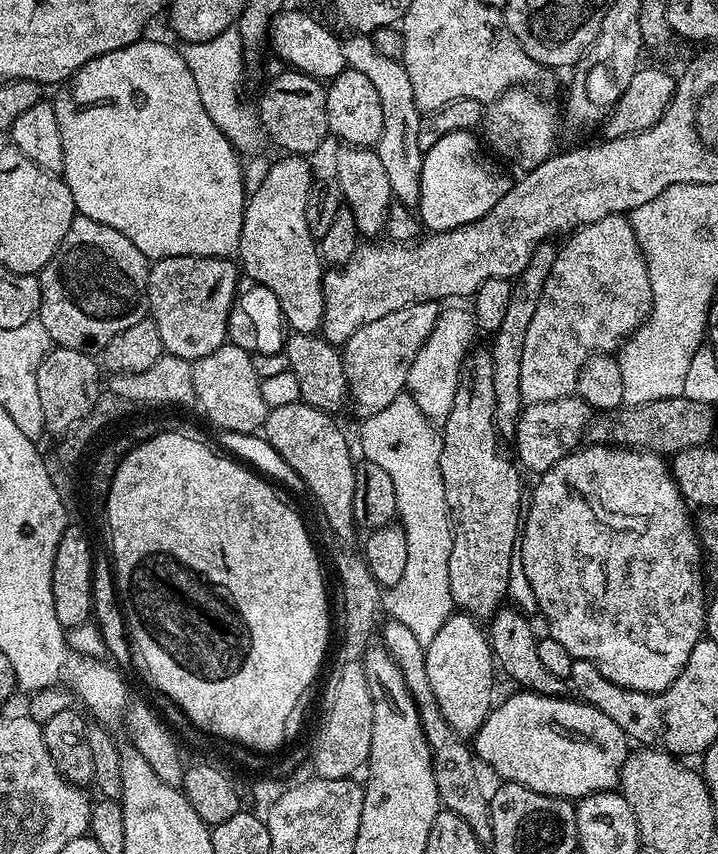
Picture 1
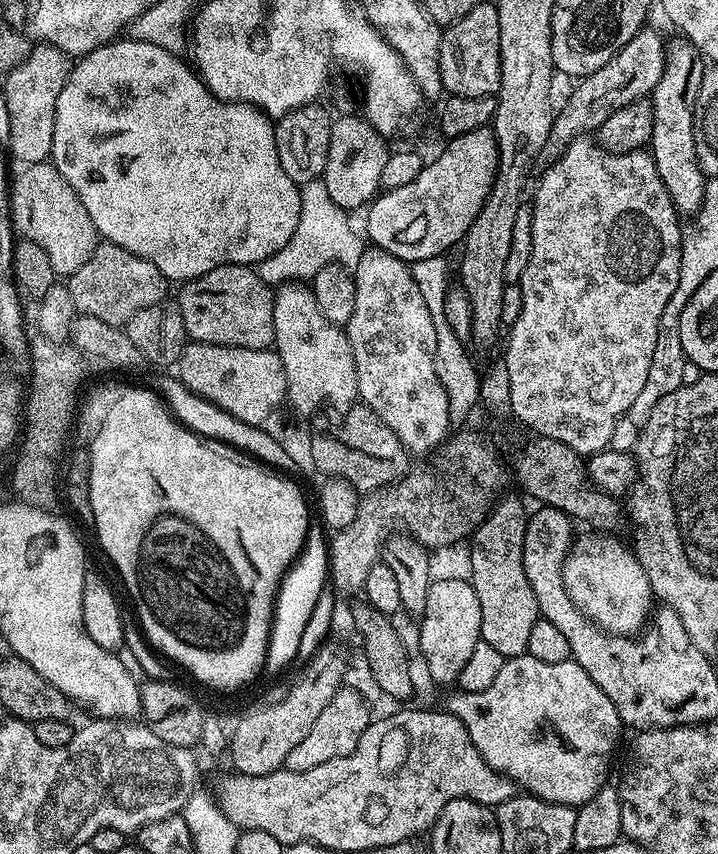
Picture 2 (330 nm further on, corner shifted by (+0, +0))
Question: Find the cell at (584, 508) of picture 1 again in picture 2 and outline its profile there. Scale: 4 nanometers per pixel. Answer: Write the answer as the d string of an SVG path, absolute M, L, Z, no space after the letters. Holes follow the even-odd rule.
M596 534L589 544L584 544L581 548L580 545L573 547L564 562L564 585L574 604L605 631L615 632L617 635L634 634L645 625L653 609L652 587L647 574L636 560L635 551L627 547L624 549L618 541L604 535L608 534Z

